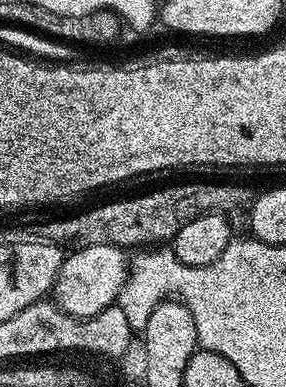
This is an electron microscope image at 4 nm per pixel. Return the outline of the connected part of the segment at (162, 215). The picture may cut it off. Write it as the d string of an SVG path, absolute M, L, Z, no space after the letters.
M172 184L169 188L156 188L153 192L142 193L141 196L128 196L125 200L108 200L105 204L98 205L97 208L88 208L85 212L78 213L77 216L64 216L61 220L50 221L49 224L46 222L36 222L36 232L40 232L38 238L44 238L48 243L57 244L58 247L65 250L75 250L77 248L85 248L86 246L98 246L99 244L112 244L116 248L123 248L125 250L140 250L145 246L160 246L165 242L171 241L172 237L178 234L178 230L182 230L182 226L186 226L186 222L190 222L194 218L198 218L207 212L227 213L229 211L228 208L242 207L241 209L243 209L245 205L253 199L253 196L254 192L251 192L251 190L244 184Z

